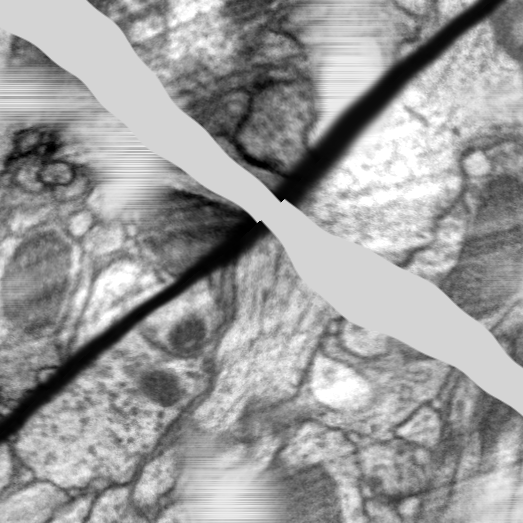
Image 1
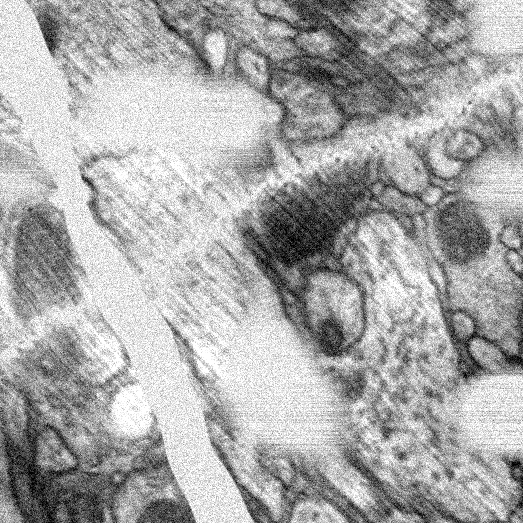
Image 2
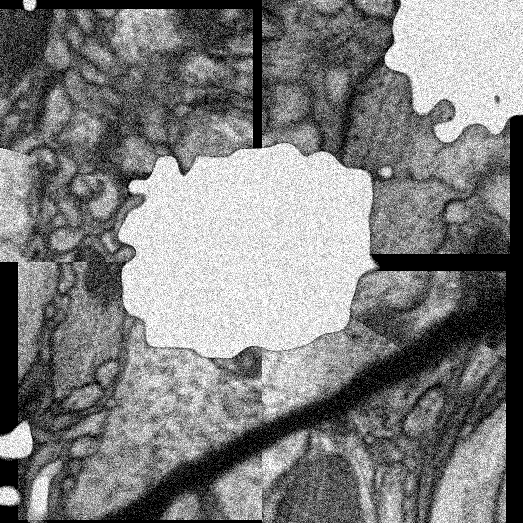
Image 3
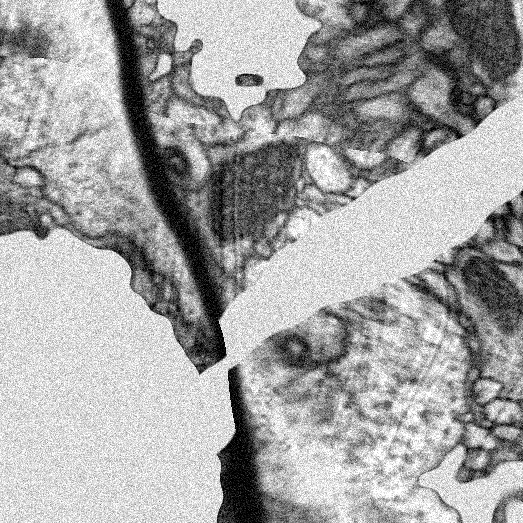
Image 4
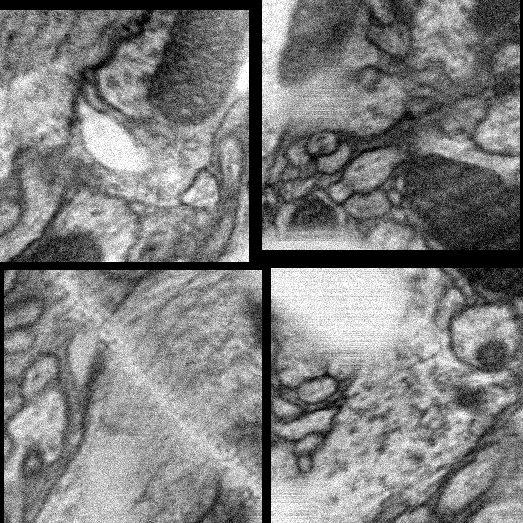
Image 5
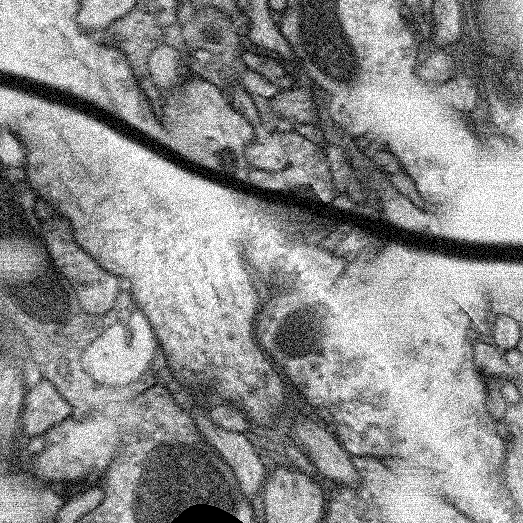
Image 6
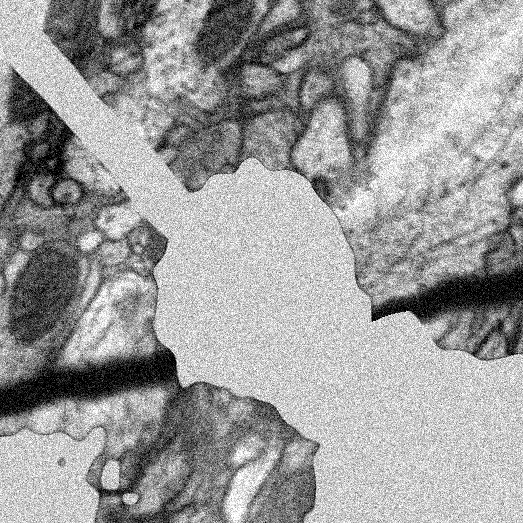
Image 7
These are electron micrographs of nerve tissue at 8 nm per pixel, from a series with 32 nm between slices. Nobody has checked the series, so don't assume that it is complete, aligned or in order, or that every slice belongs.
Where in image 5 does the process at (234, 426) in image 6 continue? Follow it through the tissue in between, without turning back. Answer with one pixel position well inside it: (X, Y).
(6, 215)

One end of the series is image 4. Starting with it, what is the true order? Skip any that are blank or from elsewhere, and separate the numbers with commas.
4, 3, 2, 5, 1, 7, 6

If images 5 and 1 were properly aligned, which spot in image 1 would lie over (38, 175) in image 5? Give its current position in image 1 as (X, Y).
(265, 418)

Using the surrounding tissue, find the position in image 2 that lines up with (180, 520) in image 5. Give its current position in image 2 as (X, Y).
(133, 235)

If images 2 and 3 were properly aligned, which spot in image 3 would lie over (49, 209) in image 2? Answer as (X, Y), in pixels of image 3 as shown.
(472, 222)

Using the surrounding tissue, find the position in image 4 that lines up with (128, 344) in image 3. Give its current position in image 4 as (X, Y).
(470, 363)

